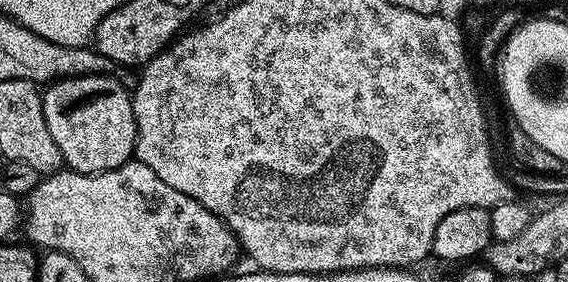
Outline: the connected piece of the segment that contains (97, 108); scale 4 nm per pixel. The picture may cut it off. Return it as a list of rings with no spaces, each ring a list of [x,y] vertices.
[[[114,75],[102,76],[64,76],[62,80],[48,83],[42,89],[43,116],[53,142],[57,144],[63,155],[63,163],[70,171],[93,174],[113,170],[126,164],[135,154],[135,115],[131,109],[132,93],[123,89],[119,80],[114,80]]]

